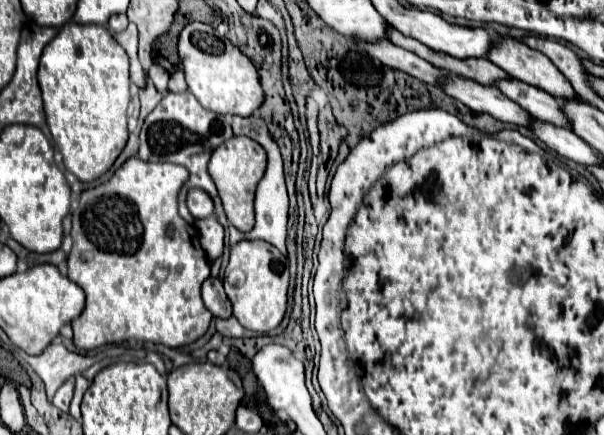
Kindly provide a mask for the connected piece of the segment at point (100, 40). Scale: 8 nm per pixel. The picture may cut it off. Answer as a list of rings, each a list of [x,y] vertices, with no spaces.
[[[71,21],[65,23],[57,33],[57,37],[43,49],[37,78],[43,93],[47,125],[55,145],[61,151],[65,169],[71,171],[81,181],[95,181],[97,177],[101,177],[105,171],[111,169],[111,165],[123,151],[129,135],[127,105],[131,101],[131,93],[129,93],[129,61],[125,49],[117,45],[107,27],[77,25]]]

